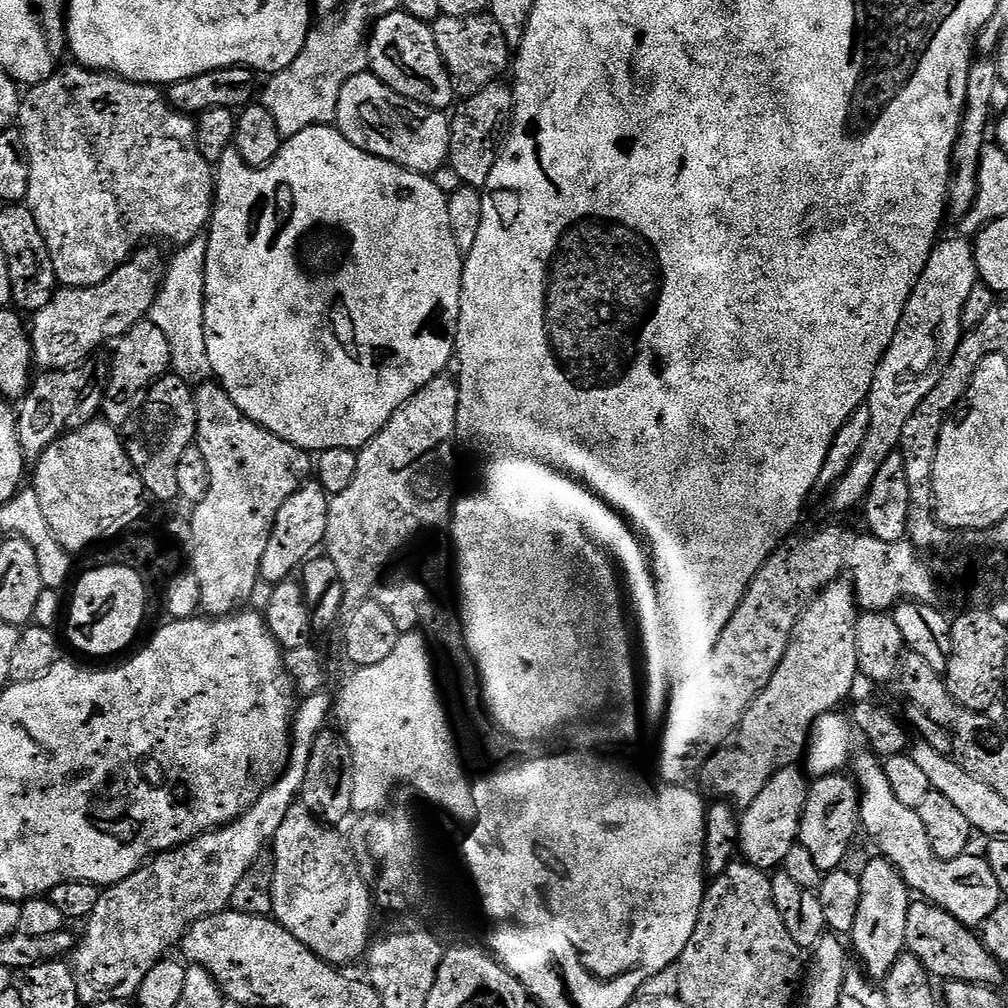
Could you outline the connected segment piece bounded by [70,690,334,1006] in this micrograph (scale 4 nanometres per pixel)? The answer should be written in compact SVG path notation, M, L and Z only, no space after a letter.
M331 691L314 692L303 697L294 708L290 727L290 751L283 770L239 818L230 821L229 824L223 824L220 828L214 828L211 832L201 832L194 839L171 848L169 852L159 853L143 864L137 872L130 874L130 878L107 885L101 891L98 906L94 906L94 910L88 915L88 929L85 930L84 937L79 937L70 960L81 1005L103 1006L106 1002L115 1000L131 1001L138 986L142 986L142 978L146 978L146 974L154 970L159 960L169 955L168 948L175 949L179 945L186 930L194 922L210 914L223 912L231 905L238 881L246 875L250 866L254 866L259 856L265 855L270 841L278 834L278 826L282 826L286 814L299 801L302 782L306 782L306 766L310 766L310 750L314 750L314 742L318 734L325 731L327 724L324 723L330 720L333 712L334 696Z

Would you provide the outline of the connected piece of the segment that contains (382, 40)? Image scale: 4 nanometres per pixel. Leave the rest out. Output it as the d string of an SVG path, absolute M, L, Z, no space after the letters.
M403 10L391 12L389 16L380 16L371 25L366 47L368 68L372 75L390 86L390 90L427 108L448 110L453 107L458 96L456 85L438 50L438 42L434 42L431 23L414 18Z

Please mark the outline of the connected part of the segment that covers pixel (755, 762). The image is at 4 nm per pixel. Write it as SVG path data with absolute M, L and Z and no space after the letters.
M837 582L825 588L812 607L804 612L778 670L774 670L772 680L744 720L742 735L738 740L740 749L733 754L720 780L722 795L729 796L736 804L752 805L781 770L793 767L797 763L796 759L799 761L805 755L815 725L824 715L835 713L841 707L839 704L851 694L852 687L858 681L858 626L861 615L856 589L848 582Z

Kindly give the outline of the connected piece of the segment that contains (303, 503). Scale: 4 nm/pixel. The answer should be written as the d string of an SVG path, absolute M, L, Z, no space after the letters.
M309 482L303 484L294 494L290 494L290 498L286 498L286 502L282 502L282 510L278 510L278 518L274 522L272 533L266 542L265 553L262 554L261 581L274 585L279 584L281 580L289 579L303 565L304 561L323 545L329 499L328 493L322 490L320 484Z

